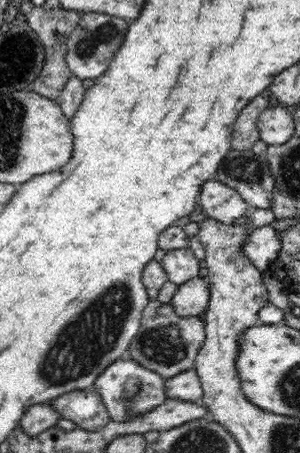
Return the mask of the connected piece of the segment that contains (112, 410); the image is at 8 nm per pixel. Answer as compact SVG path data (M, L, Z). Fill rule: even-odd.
M124 357L110 364L94 382L96 392L102 397L110 419L126 421L142 415L167 400L164 389L165 378L152 370L143 368L133 359Z

